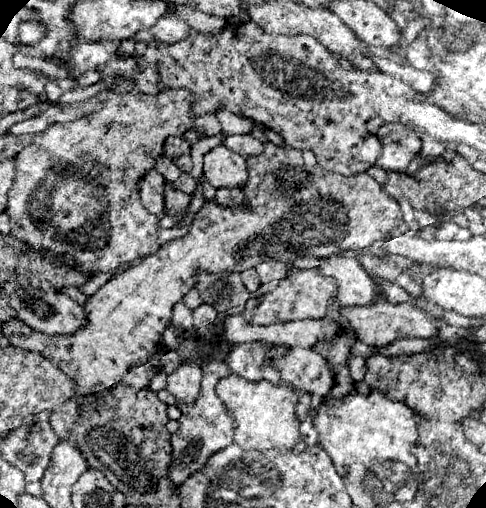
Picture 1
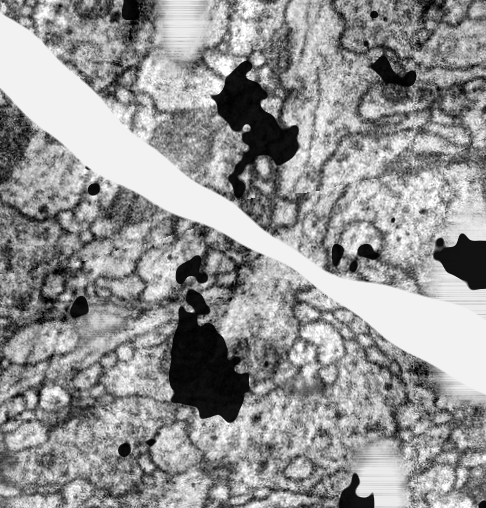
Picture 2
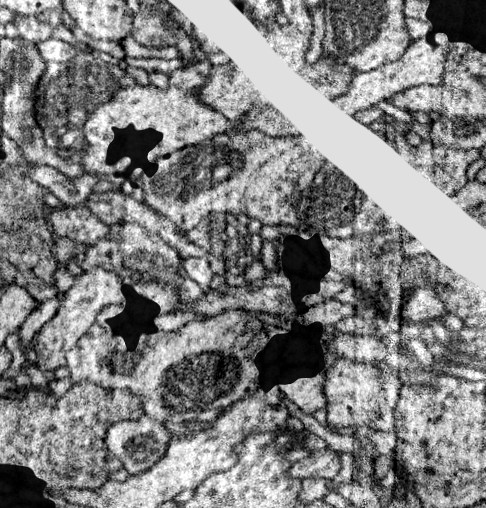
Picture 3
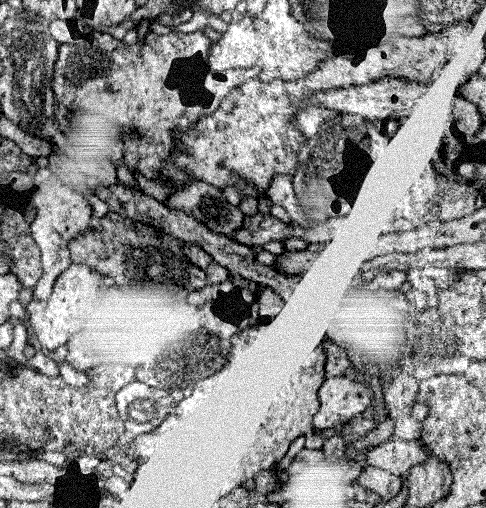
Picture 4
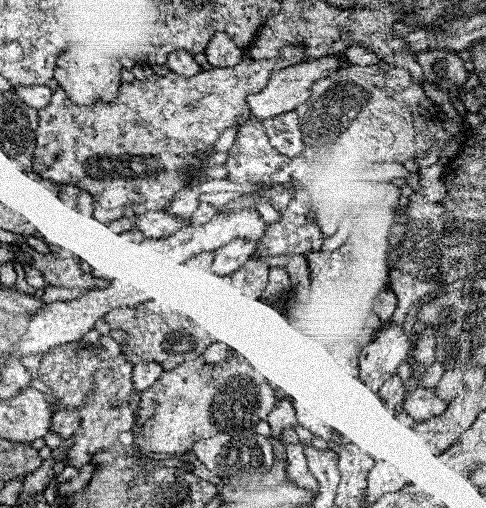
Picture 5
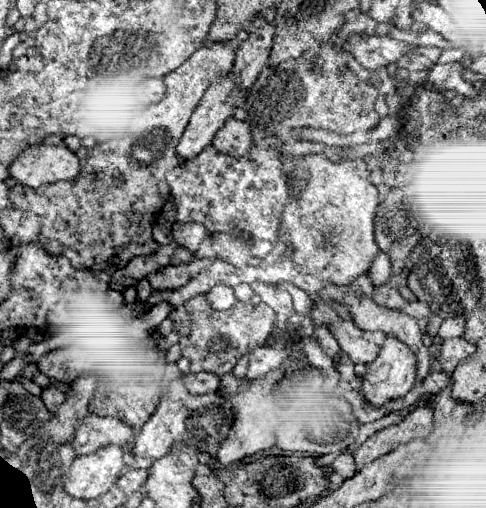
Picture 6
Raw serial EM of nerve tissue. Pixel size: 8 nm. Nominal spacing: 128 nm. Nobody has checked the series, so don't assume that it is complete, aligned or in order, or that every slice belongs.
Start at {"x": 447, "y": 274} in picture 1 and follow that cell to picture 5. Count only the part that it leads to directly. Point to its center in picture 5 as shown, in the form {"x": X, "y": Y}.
{"x": 25, "y": 418}

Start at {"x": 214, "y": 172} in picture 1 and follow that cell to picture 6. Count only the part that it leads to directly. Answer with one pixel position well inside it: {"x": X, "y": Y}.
{"x": 393, "y": 374}

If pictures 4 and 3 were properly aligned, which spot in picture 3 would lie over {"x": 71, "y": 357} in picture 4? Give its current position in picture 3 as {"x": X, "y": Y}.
{"x": 72, "y": 385}

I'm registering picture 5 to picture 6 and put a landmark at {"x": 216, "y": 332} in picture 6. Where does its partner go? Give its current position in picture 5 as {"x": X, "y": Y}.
{"x": 181, "y": 331}

